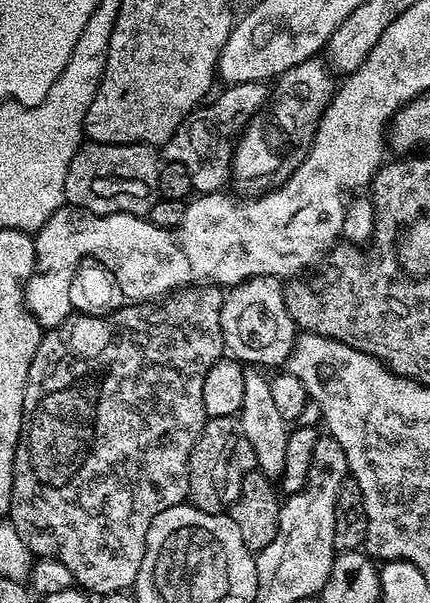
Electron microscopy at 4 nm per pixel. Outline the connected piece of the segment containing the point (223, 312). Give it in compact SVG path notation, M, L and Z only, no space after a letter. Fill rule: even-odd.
M274 275L249 279L229 290L220 306L220 324L225 352L241 364L259 365L264 369L287 364L298 334L296 323L286 309L284 287Z

